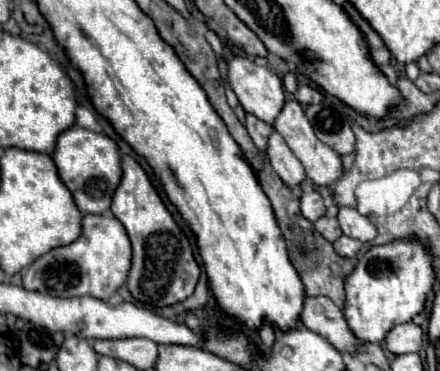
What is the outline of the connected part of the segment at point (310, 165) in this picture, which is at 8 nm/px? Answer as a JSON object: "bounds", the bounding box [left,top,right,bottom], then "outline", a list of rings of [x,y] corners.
{"bounds":[273,100,343,186],"outline":[[[285,100],[283,110],[279,112],[279,116],[273,122],[273,128],[283,136],[283,140],[287,142],[287,146],[301,160],[307,178],[311,178],[317,186],[331,186],[331,184],[335,184],[335,178],[339,178],[339,174],[343,172],[341,156],[335,154],[335,150],[331,150],[331,146],[323,144],[315,136],[313,126],[309,124],[309,120],[307,120],[307,116],[305,116],[305,112],[303,112],[303,108],[301,108],[301,104],[297,100]]]}

